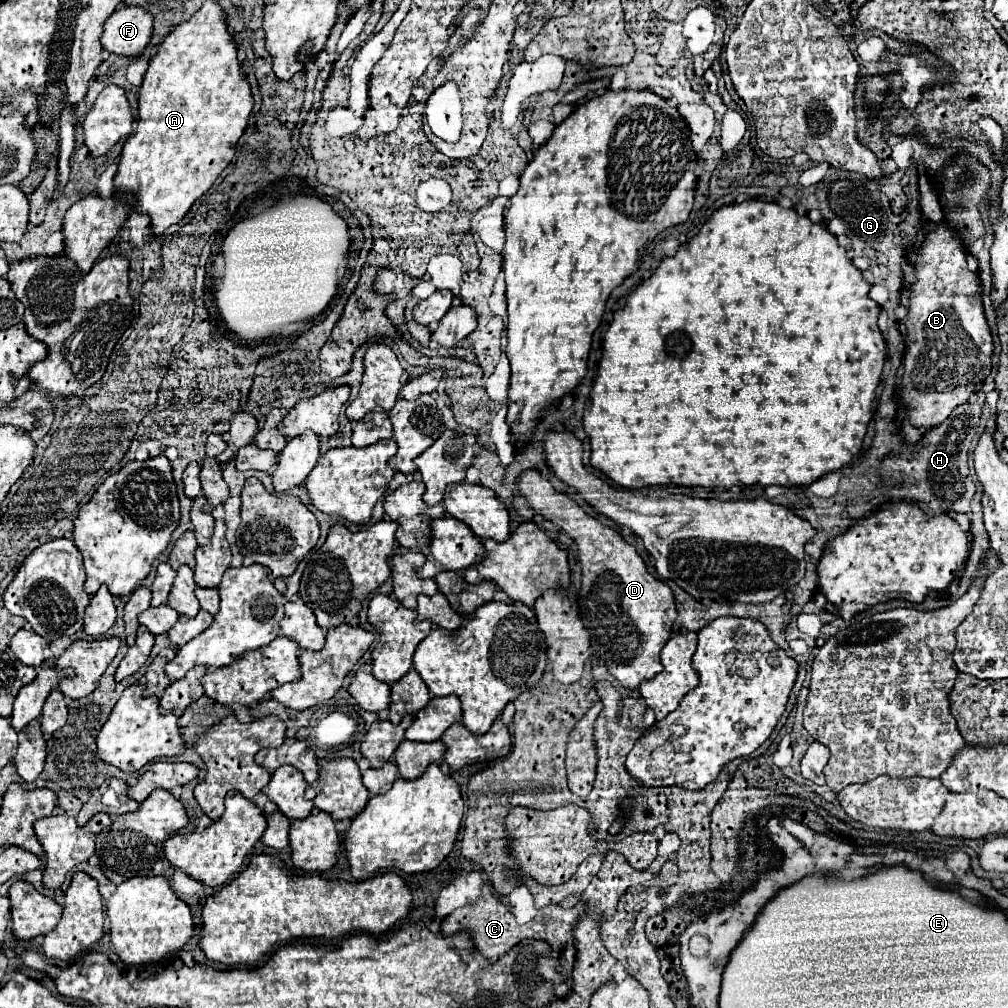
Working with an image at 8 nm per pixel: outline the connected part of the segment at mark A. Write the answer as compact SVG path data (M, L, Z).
M206 1L198 9L196 15L192 15L188 21L184 21L184 25L178 25L176 31L172 31L158 45L158 53L150 59L148 71L146 71L144 81L142 81L140 91L138 91L138 121L136 121L136 129L126 139L126 143L122 147L122 155L120 155L120 161L118 161L118 171L114 175L114 189L116 189L116 193L128 193L130 191L130 203L134 205L134 211L136 213L146 213L150 217L150 229L152 229L154 235L162 235L170 225L178 223L190 211L194 201L198 197L202 197L212 187L216 177L230 165L230 161L234 157L234 145L236 145L236 141L240 139L240 135L244 133L244 129L248 125L248 117L250 117L252 107L254 107L254 99L250 95L250 85L248 85L246 77L242 75L242 69L240 69L240 63L238 63L238 57L236 57L236 43L232 41L232 37L226 31L226 19L224 19L222 7L216 5L214 1Z

